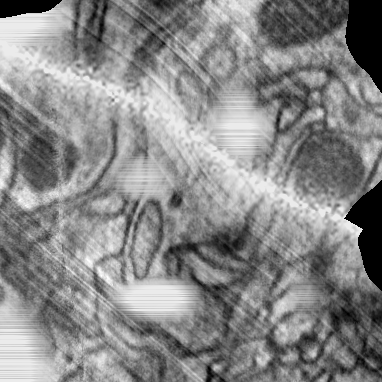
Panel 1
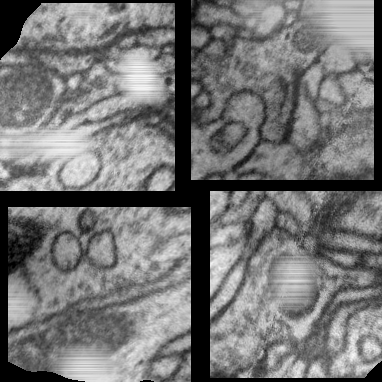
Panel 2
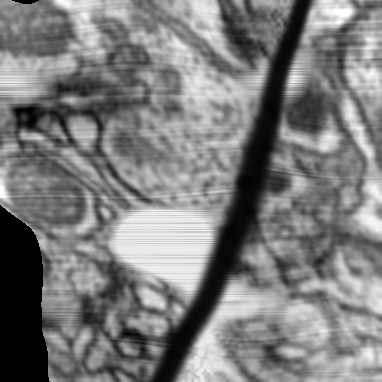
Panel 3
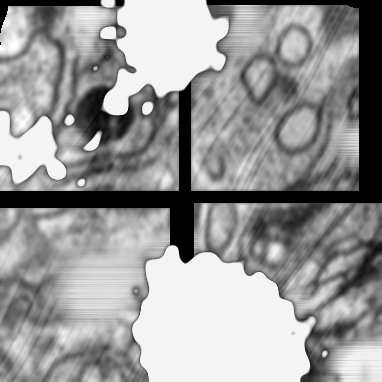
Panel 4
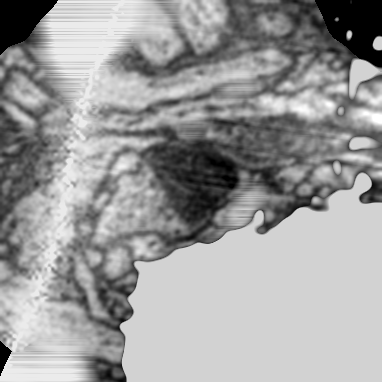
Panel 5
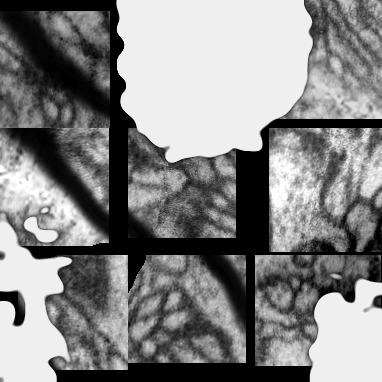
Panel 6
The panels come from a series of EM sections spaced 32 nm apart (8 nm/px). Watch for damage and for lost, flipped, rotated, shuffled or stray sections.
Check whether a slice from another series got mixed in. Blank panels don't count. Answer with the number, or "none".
5

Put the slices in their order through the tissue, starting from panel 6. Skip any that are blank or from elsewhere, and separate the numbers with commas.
6, 2, 4, 1, 3

